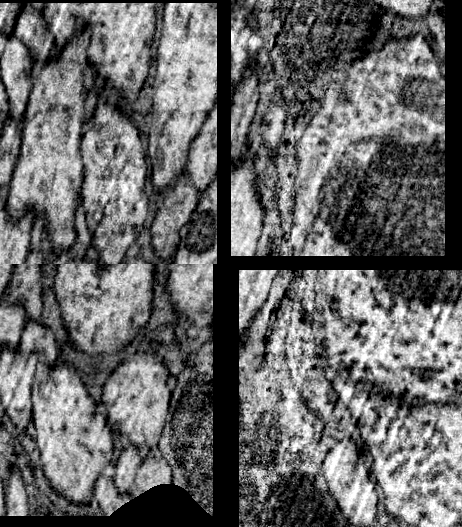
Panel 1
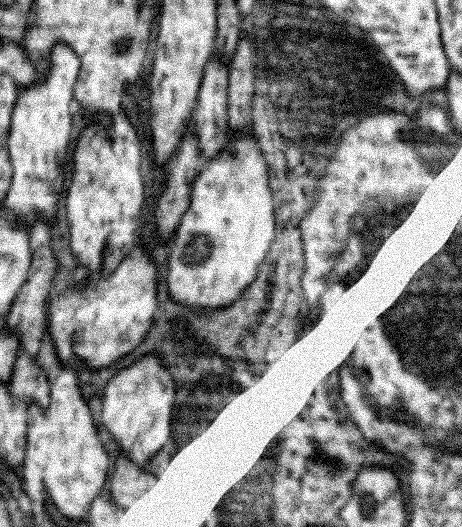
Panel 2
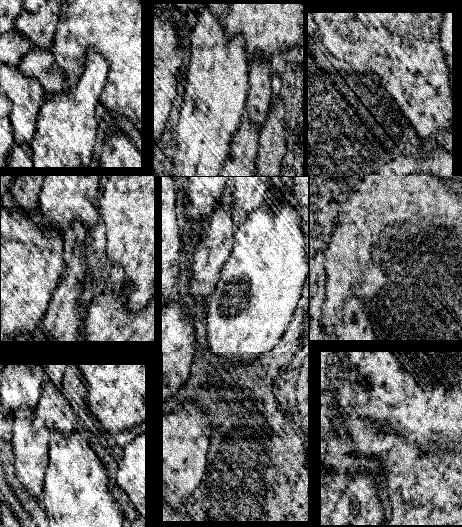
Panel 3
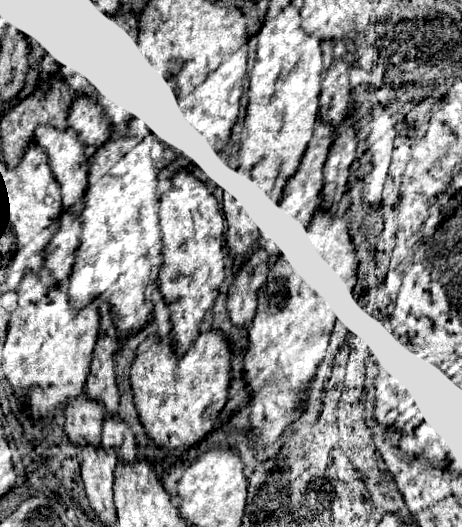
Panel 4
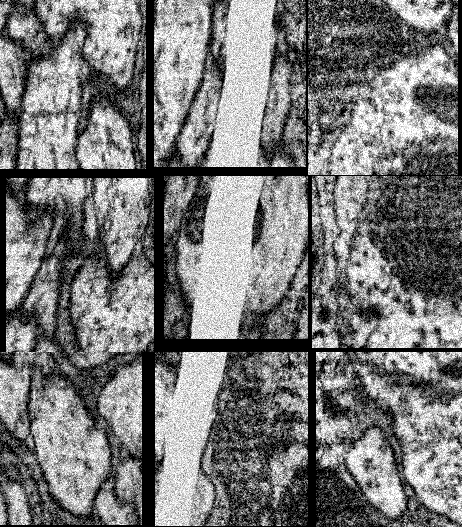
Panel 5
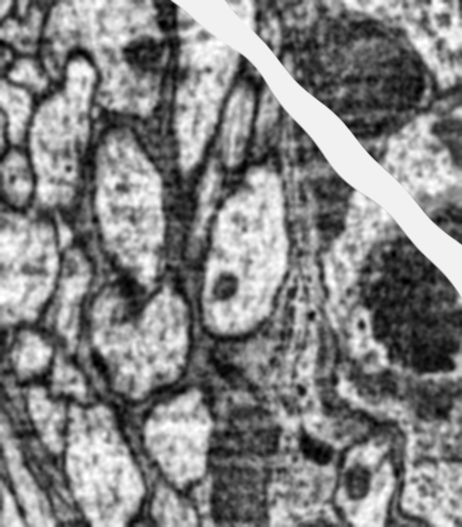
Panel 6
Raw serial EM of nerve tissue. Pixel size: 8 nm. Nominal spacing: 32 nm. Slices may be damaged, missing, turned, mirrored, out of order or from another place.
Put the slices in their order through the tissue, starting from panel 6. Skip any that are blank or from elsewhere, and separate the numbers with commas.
6, 2, 3, 5, 1, 4

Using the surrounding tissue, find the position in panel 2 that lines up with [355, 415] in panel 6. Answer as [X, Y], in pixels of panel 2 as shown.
[367, 430]

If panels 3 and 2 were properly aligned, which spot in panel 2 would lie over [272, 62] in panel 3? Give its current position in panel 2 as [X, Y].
[238, 7]

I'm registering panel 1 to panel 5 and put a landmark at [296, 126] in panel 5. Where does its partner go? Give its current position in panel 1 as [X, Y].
[265, 120]

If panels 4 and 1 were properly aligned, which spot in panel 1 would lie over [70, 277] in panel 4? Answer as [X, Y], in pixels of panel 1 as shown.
[7, 196]

